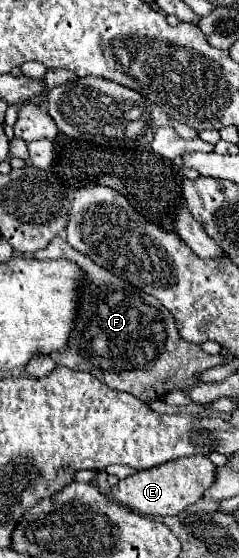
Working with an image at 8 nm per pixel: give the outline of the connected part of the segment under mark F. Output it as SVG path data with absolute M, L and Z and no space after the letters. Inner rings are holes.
M62 236L52 238L50 246L38 250L34 258L66 258L76 262L84 272L70 342L66 350L52 354L58 366L94 374L114 390L130 392L142 402L152 402L164 398L172 390L196 384L198 380L194 376L198 372L222 364L222 356L210 356L202 352L198 344L184 342L178 336L172 314L164 310L158 300L132 288L108 270L102 270L82 252L76 252Z

